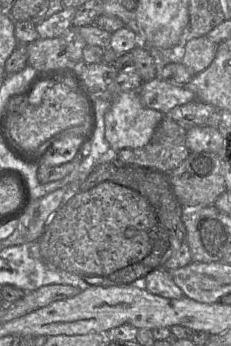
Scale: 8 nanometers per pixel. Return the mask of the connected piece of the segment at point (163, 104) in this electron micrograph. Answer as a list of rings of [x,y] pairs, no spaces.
[[[159,78],[143,82],[138,89],[141,103],[150,109],[167,114],[173,108],[196,100],[186,86],[169,84]]]

